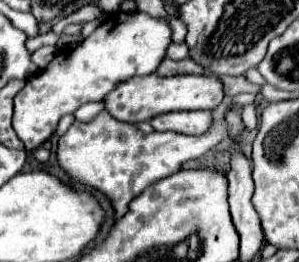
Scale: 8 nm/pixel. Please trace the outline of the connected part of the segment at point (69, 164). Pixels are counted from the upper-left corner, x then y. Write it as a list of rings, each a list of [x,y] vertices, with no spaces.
[[[223,101],[215,111],[215,123],[205,135],[181,135],[181,133],[141,133],[135,125],[117,121],[109,113],[101,111],[93,121],[81,123],[73,121],[67,133],[57,145],[57,163],[75,187],[93,187],[101,191],[115,211],[115,221],[119,221],[133,197],[137,197],[145,187],[157,179],[169,177],[189,159],[203,157],[211,147],[215,147],[227,133],[227,123],[223,119],[229,101]]]

